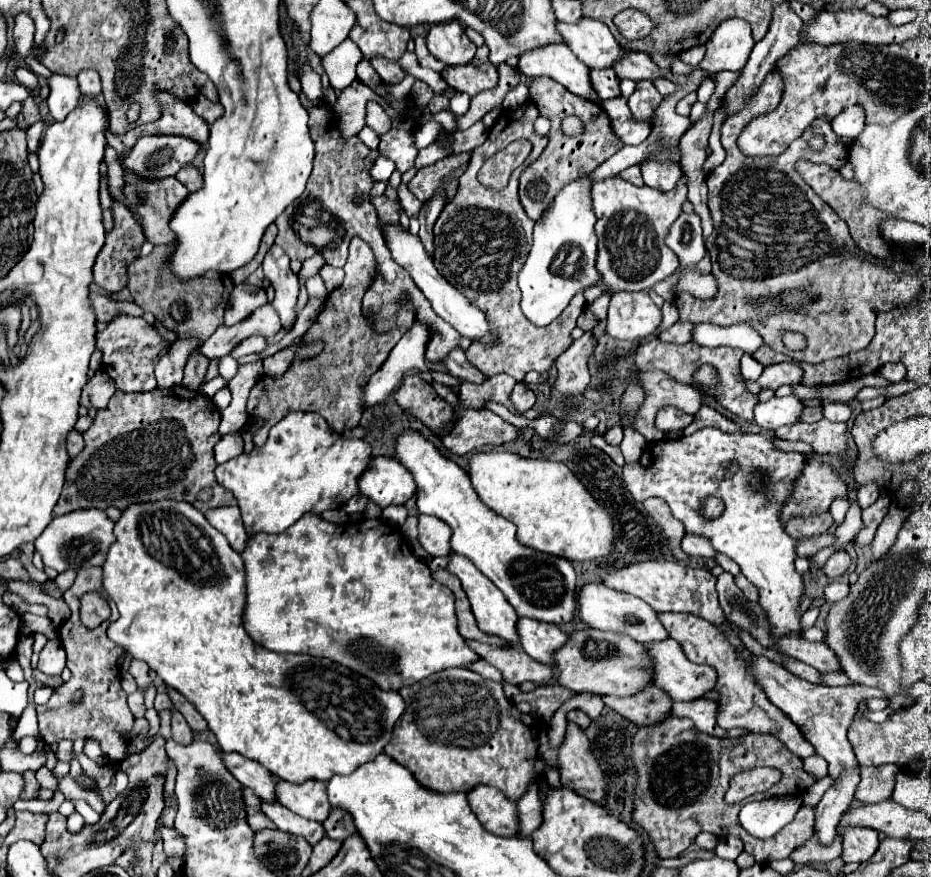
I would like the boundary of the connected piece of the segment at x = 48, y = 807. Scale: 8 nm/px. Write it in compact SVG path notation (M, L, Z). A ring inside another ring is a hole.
M57 790L54 793L54 796L50 800L43 800L43 799L29 799L23 800L18 799L13 808L16 811L30 811L32 813L45 813L51 814L57 812L60 805L65 801L65 796L62 792Z

